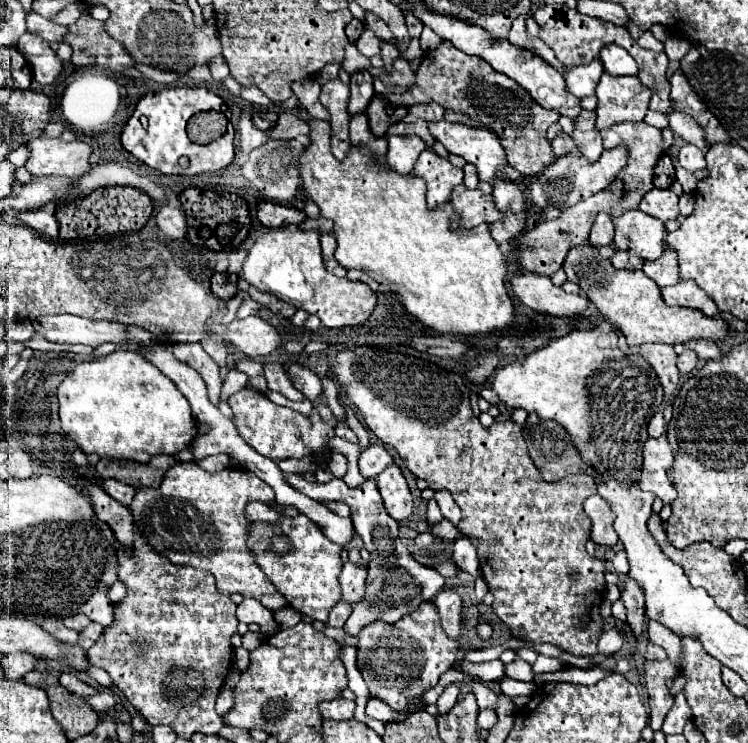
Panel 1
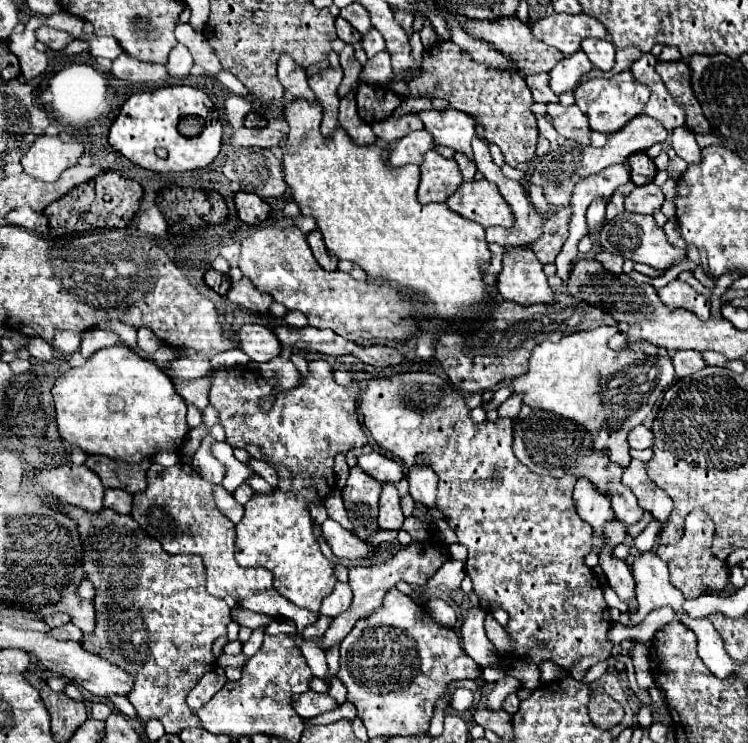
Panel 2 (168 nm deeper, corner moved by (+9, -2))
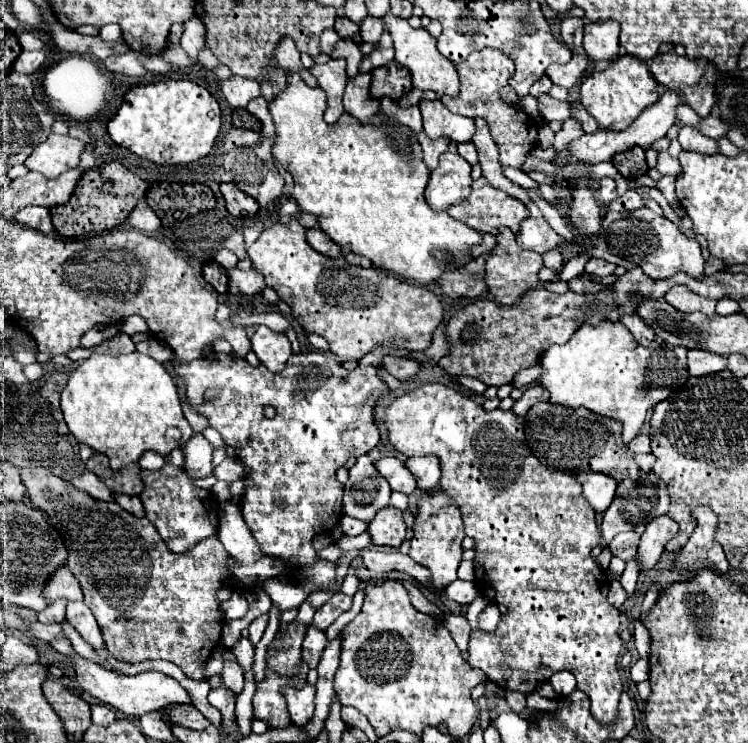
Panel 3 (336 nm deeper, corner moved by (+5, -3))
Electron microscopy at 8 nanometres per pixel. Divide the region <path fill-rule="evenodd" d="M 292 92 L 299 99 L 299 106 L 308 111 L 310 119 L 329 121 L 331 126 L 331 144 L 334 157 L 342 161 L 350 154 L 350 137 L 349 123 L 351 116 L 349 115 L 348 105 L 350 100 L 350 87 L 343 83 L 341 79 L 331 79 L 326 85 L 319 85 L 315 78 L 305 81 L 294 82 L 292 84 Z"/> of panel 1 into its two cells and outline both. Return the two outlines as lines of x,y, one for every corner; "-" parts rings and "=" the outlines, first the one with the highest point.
314,77
305,81
294,82
292,87
293,94
299,99
299,106
308,111
310,119
329,121
330,114
320,103
321,85
317,83
=
331,79
321,87
320,103
330,114
331,144
334,157
342,161
350,154
350,137
348,105
350,100
350,87
341,79

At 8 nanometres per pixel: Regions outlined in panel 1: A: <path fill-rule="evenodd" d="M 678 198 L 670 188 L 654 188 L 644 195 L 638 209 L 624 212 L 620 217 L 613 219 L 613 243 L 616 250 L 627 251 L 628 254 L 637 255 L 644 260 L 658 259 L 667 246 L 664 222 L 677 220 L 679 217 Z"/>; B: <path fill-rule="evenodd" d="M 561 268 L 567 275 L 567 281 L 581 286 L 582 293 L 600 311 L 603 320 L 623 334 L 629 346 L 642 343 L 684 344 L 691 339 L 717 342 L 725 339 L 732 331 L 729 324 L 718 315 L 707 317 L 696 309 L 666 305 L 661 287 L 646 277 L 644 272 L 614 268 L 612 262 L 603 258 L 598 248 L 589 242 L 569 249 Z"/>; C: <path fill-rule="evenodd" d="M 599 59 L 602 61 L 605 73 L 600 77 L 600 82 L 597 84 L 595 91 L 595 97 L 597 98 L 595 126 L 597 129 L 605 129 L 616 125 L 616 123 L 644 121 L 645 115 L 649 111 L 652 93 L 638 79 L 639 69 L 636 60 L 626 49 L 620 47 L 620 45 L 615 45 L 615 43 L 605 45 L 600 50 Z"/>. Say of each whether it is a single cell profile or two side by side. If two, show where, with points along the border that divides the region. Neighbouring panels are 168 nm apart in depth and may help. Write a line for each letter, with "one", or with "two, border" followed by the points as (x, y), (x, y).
A: two, border (638, 209), (659, 218), (663, 222)
B: one
C: two, border (605, 72), (614, 75), (636, 76)

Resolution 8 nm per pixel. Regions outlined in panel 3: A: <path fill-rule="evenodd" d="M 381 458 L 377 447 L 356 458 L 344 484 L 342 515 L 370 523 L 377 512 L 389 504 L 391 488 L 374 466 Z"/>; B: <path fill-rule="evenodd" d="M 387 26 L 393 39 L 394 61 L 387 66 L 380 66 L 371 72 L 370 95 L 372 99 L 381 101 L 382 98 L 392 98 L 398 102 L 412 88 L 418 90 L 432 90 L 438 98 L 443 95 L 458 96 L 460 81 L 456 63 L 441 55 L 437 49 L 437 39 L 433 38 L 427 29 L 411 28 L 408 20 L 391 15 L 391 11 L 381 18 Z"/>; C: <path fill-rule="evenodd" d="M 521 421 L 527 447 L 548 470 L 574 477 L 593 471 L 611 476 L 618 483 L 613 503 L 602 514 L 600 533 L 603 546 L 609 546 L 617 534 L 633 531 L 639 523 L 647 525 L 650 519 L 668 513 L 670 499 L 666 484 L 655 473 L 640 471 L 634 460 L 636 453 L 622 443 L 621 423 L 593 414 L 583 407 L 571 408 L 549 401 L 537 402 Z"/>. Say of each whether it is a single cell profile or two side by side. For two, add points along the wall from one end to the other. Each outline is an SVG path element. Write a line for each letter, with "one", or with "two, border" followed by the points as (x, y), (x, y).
A: one
B: two, border (394, 61), (398, 62), (408, 72), (412, 87)
C: two, border (641, 472), (635, 480), (633, 478), (623, 478), (618, 483)

